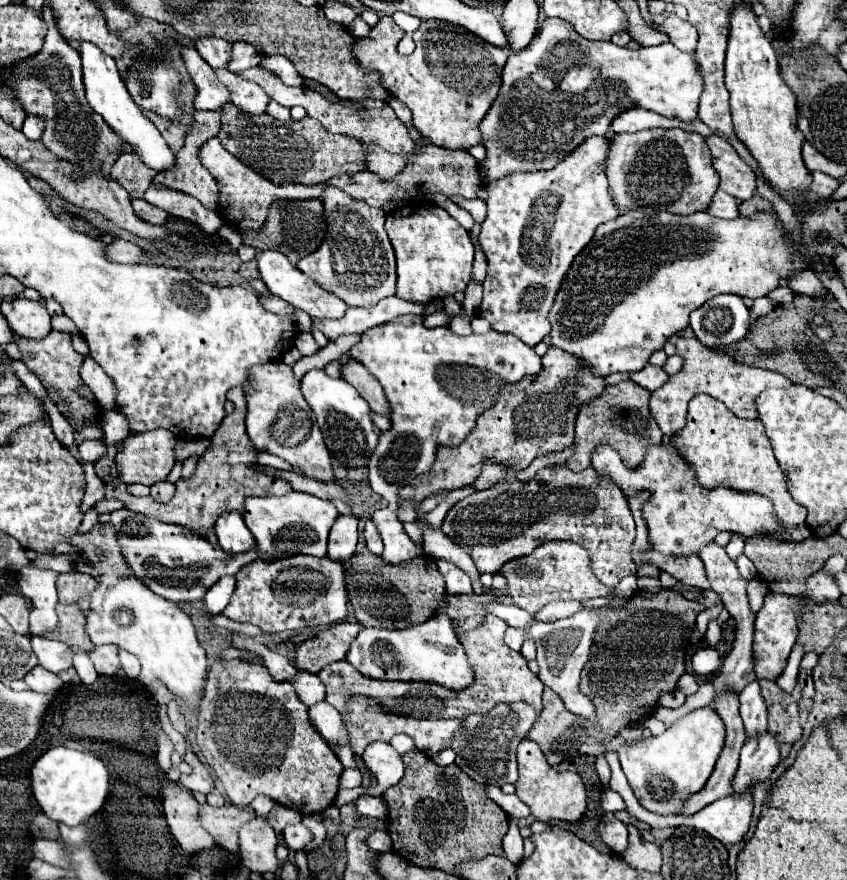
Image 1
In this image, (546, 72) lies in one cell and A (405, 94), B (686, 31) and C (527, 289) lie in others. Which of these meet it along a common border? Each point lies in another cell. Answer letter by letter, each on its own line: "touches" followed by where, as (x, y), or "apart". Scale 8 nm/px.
A: touches (494, 100)
B: touches (680, 48)
C: touches (550, 168)

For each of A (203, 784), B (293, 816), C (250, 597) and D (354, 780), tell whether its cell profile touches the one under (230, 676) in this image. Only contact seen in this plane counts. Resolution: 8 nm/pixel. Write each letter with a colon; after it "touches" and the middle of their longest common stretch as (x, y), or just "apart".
A: touches (213, 776)
B: touches (290, 808)
C: apart
D: touches (339, 777)

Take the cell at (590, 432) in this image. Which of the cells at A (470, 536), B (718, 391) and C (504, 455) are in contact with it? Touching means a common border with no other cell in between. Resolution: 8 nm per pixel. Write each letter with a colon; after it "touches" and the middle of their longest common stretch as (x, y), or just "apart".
A: touches (574, 470)
B: touches (653, 415)
C: touches (580, 410)

